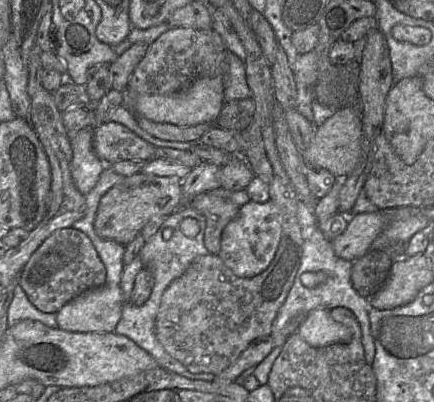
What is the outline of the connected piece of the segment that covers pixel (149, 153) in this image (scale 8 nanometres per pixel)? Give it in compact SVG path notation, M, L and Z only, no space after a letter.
M105 122L93 127L93 148L107 165L122 160L148 161L155 158L157 147L145 141L118 122Z

